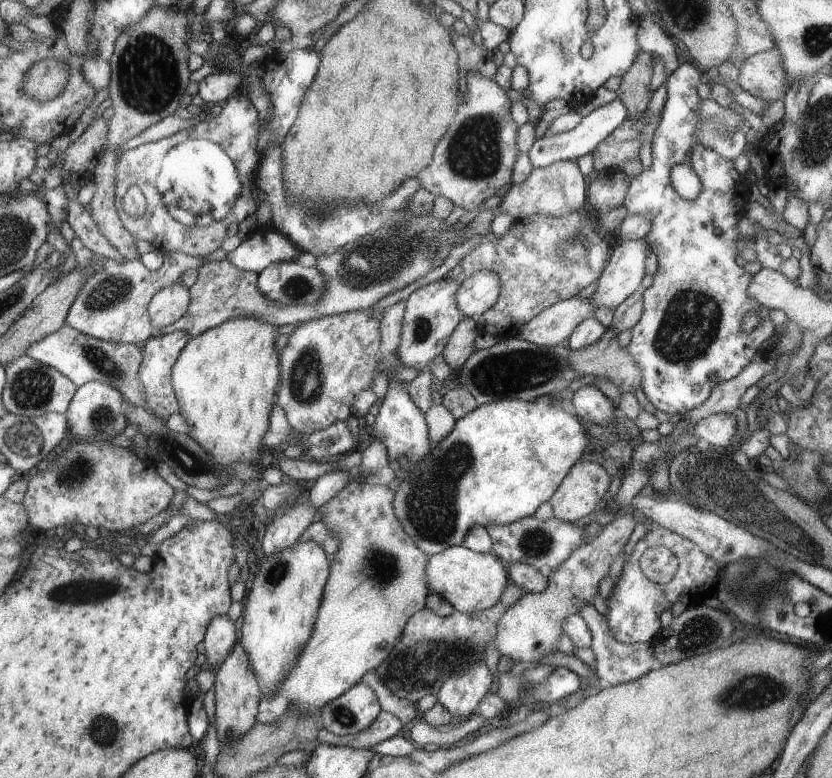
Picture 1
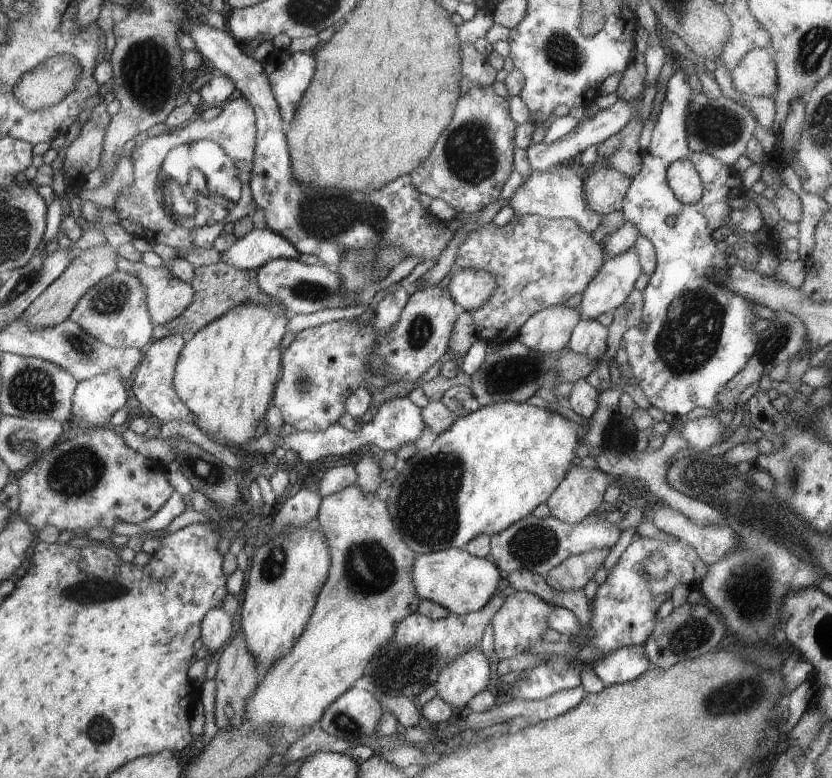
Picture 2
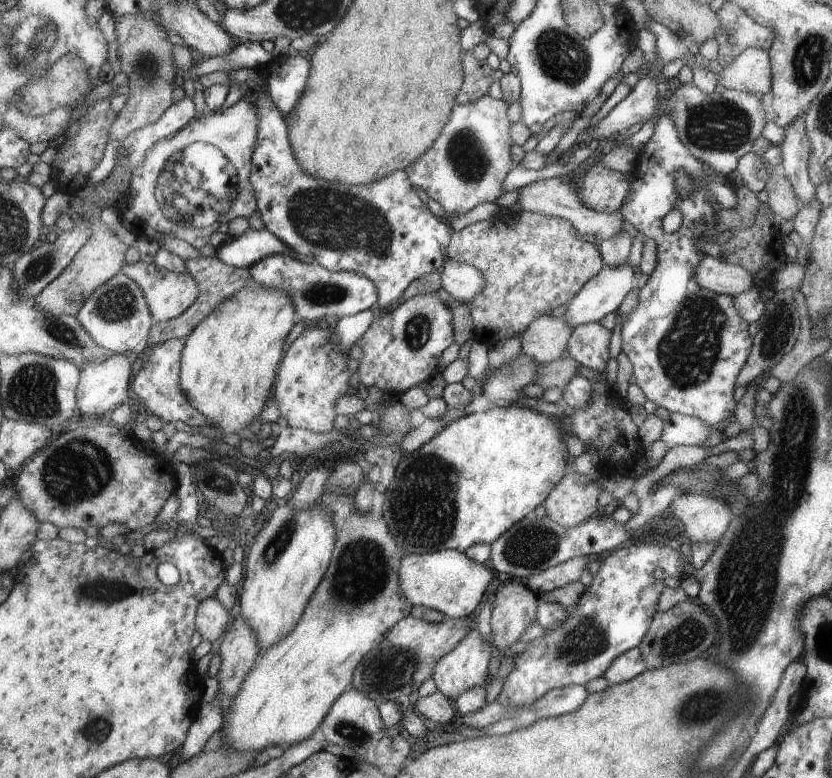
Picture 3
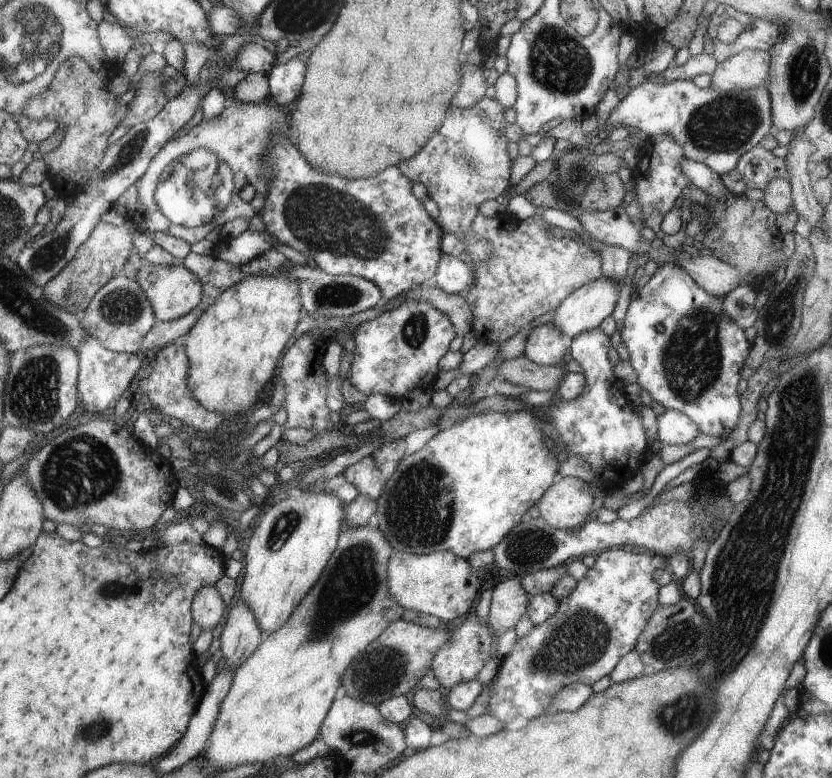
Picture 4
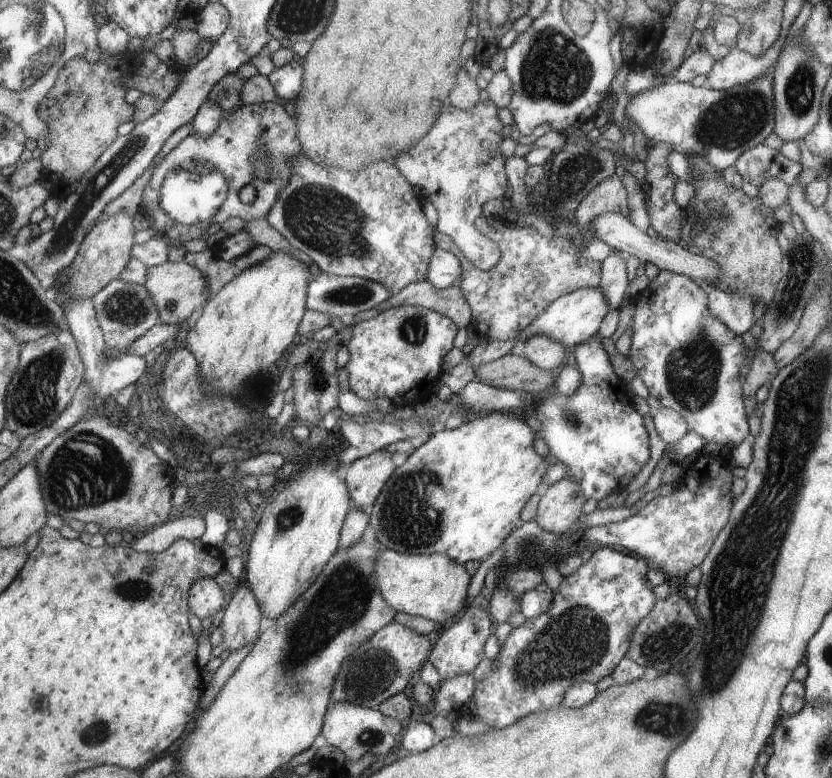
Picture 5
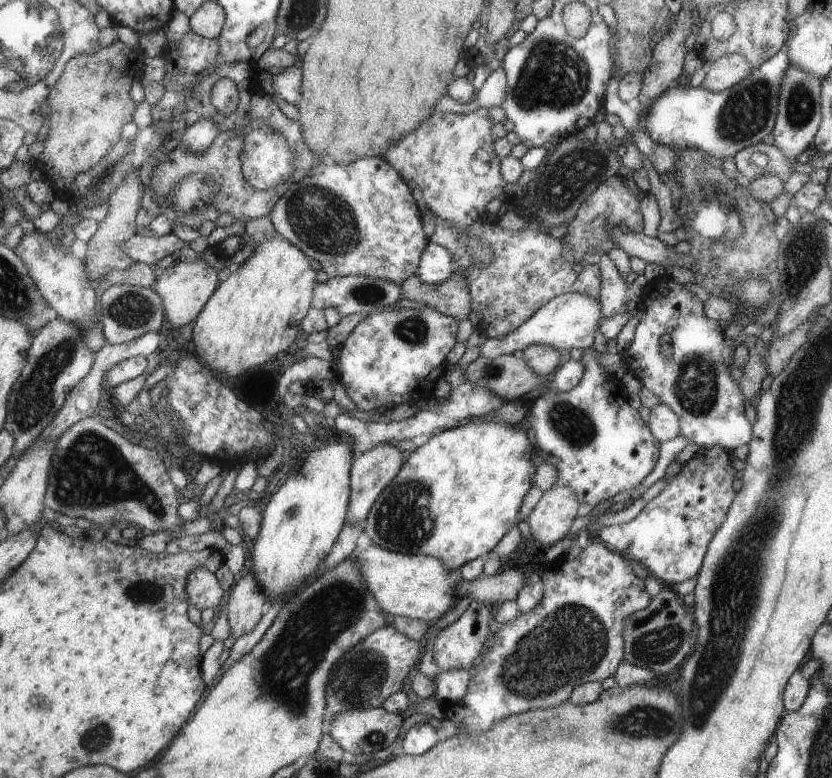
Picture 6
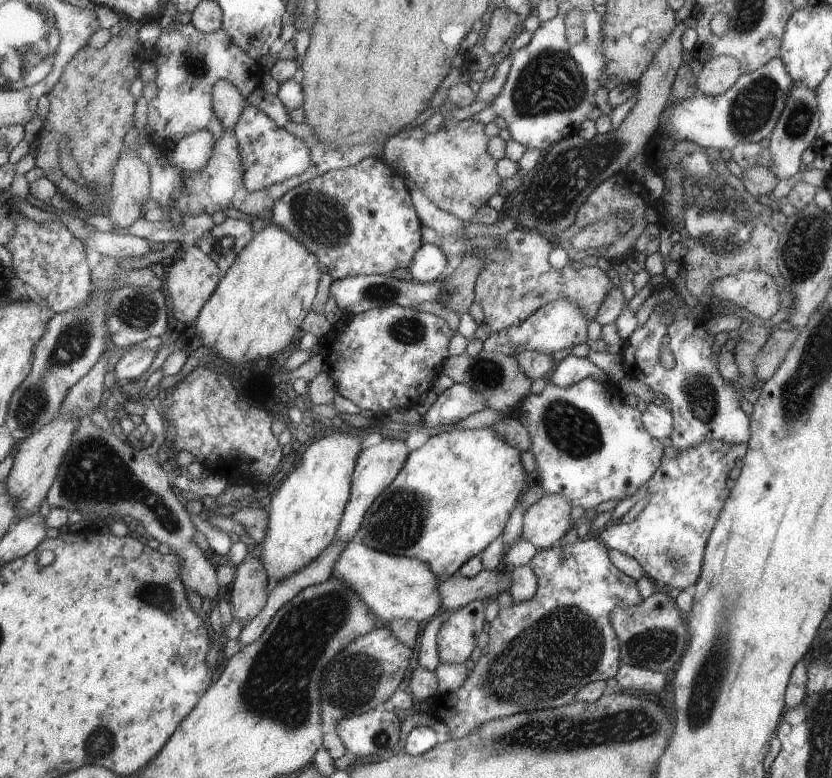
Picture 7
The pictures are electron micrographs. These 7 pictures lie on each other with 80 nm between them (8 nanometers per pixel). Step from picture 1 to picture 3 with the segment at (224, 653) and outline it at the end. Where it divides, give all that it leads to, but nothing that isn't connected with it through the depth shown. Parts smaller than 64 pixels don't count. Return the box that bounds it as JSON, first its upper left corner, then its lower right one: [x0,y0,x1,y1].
[196,596,230,642]

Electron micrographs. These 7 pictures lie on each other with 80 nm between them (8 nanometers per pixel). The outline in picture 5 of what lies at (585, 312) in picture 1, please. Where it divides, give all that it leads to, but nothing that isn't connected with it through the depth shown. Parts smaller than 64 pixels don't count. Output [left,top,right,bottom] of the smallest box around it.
[511,334,566,370]

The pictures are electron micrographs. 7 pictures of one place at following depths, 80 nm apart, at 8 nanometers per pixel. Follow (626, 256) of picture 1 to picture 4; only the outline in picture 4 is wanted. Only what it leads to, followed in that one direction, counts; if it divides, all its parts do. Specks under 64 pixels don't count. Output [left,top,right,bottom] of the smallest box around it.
[551,274,623,339]

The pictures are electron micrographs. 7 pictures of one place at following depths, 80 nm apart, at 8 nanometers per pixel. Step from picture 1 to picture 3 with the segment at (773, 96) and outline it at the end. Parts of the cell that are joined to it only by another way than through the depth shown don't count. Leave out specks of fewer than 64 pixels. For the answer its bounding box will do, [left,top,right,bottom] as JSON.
[718,47,771,97]

